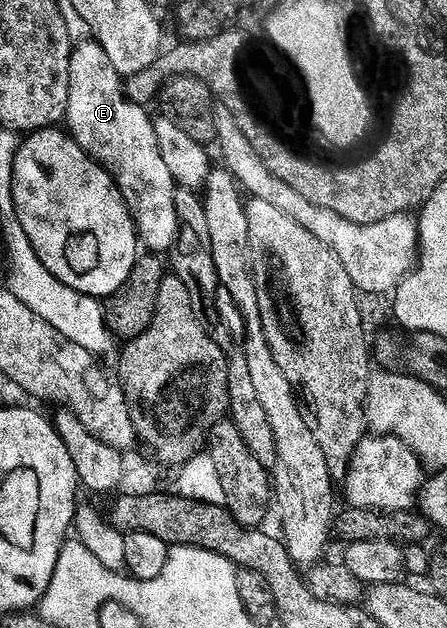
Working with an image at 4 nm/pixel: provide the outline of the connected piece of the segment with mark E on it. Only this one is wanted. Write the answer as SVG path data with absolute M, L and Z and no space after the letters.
M81 41L73 46L73 54L70 56L70 98L67 100L64 116L64 121L69 122L68 133L79 144L79 148L87 152L87 156L94 158L113 177L115 184L121 189L123 200L133 218L133 225L137 228L140 245L155 255L164 255L164 250L165 253L172 251L177 243L177 233L181 227L175 212L175 192L179 187L159 152L159 140L153 127L154 119L149 118L150 111L146 107L135 104L125 95L123 78L98 42L79 42Z

